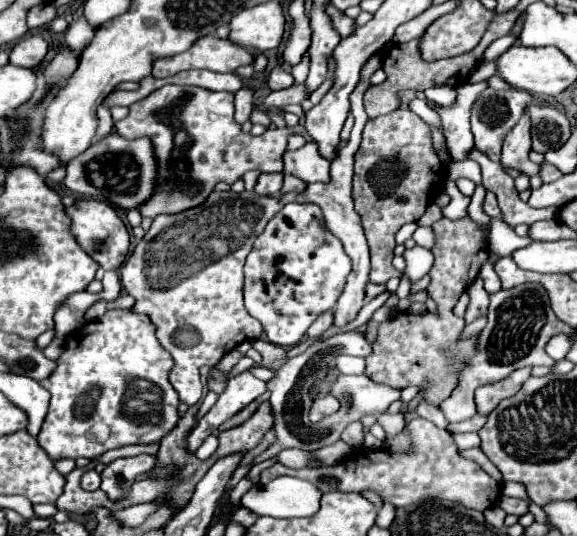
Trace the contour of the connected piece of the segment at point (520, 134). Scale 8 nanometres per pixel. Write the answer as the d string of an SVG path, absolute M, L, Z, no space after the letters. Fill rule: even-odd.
M523 113L519 123L511 129L511 133L503 141L501 165L507 169L517 169L529 176L538 175L541 165L531 162L531 133L529 133L529 117Z

